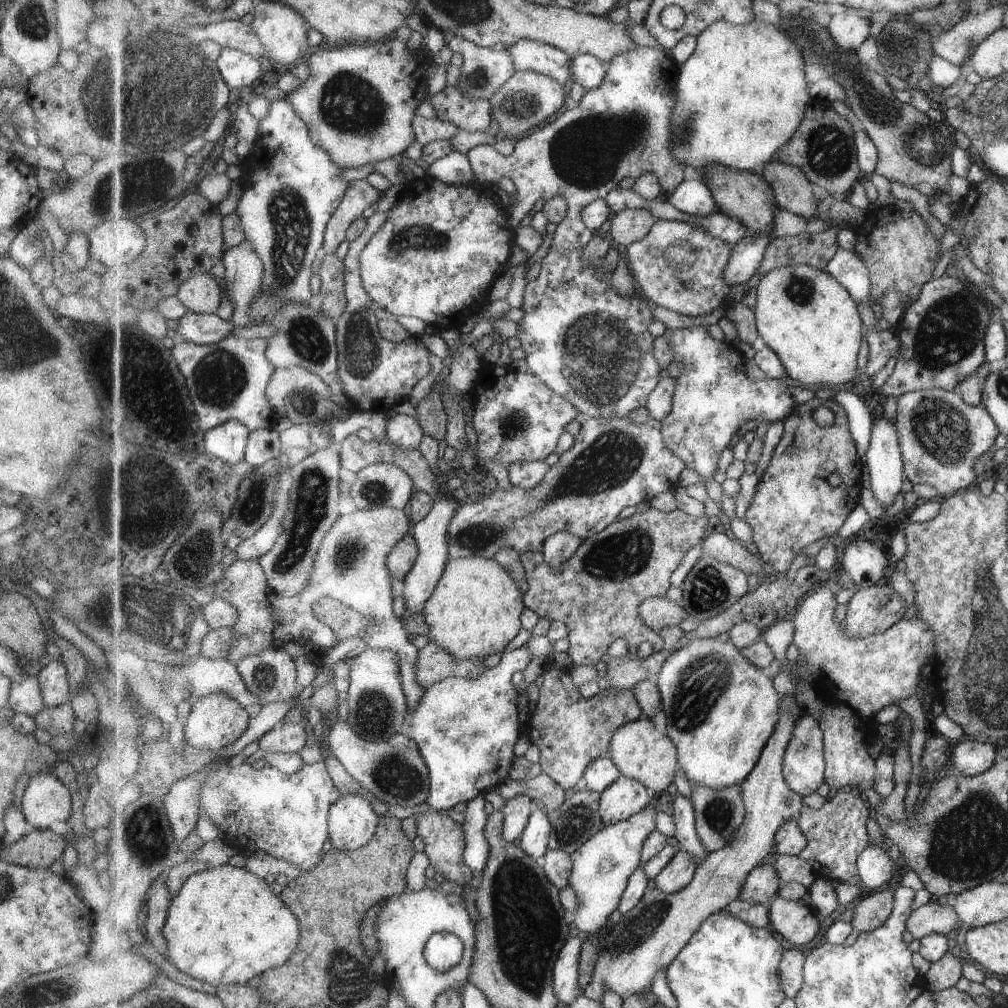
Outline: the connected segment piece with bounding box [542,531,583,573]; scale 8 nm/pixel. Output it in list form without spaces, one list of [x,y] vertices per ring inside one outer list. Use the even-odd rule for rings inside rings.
[[[567,531],[556,532],[545,541],[542,550],[544,559],[556,568],[557,573],[561,573],[561,566],[577,552],[582,542],[578,536]]]

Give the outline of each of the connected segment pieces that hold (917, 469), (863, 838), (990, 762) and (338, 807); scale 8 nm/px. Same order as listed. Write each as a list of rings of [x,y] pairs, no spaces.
[[[923,389],[908,392],[898,397],[896,425],[900,436],[906,478],[912,484],[929,484],[936,488],[940,494],[959,492],[963,488],[973,487],[981,478],[975,472],[977,460],[993,448],[997,434],[1002,434],[996,420],[983,404],[969,404],[961,393],[956,390],[948,391],[945,389]]]
[[[844,790],[835,794],[835,798],[830,796],[823,808],[814,809],[805,805],[797,821],[808,838],[808,845],[798,857],[806,860],[818,876],[834,883],[847,882],[859,887],[860,891],[867,892],[858,871],[858,859],[871,845],[871,836],[867,834],[867,820],[871,816],[869,807],[867,802]]]
[[[968,739],[958,742],[952,750],[950,769],[967,776],[983,774],[999,761],[997,749],[999,744],[991,744],[989,741]]]
[[[346,794],[332,806],[329,815],[330,841],[338,851],[354,851],[375,835],[380,816],[364,796]]]

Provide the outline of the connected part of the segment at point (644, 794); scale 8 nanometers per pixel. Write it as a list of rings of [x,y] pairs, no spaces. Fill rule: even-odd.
[[[621,775],[601,793],[600,811],[603,822],[612,825],[636,815],[653,800],[653,790],[641,781]]]

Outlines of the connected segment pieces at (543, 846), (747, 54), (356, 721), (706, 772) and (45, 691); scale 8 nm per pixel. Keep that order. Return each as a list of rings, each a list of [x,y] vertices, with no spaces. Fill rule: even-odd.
[[[534,808],[533,816],[525,827],[524,834],[520,838],[520,847],[538,862],[542,863],[545,854],[549,851],[549,841],[553,830],[549,811]]]
[[[720,20],[705,29],[697,38],[698,43],[695,52],[680,67],[677,79],[676,105],[672,116],[674,126],[674,145],[672,148],[674,155],[678,161],[686,166],[687,179],[703,179],[704,168],[712,167],[715,163],[738,171],[755,171],[762,174],[766,164],[778,160],[777,154],[779,154],[780,148],[784,147],[795,136],[797,129],[805,118],[808,106],[813,101],[809,96],[809,82],[805,78],[805,52],[802,51],[802,48],[792,39],[790,34],[781,28],[780,23],[775,21],[769,24],[767,21],[754,20],[747,24],[736,25],[726,20]]]
[[[367,648],[350,661],[347,720],[363,740],[387,742],[399,732],[410,712],[401,678],[401,657],[391,649]]]
[[[699,637],[698,639],[693,639],[691,642],[688,642],[680,649],[677,649],[672,654],[672,657],[668,661],[665,661],[657,680],[640,682],[640,684],[633,689],[633,692],[635,693],[641,708],[644,710],[644,716],[657,716],[661,710],[664,711],[664,714],[667,717],[666,726],[668,736],[671,737],[671,740],[673,740],[678,748],[680,768],[685,776],[687,776],[690,783],[699,783],[704,787],[722,789],[731,785],[741,785],[745,782],[745,779],[752,774],[752,770],[756,767],[761,753],[764,751],[765,745],[775,732],[775,727],[777,726],[777,721],[780,717],[779,704],[781,704],[782,696],[775,688],[774,679],[771,679],[771,676],[769,676],[769,673],[771,672],[772,670],[770,669],[757,668],[757,665],[754,665],[752,661],[743,656],[742,649],[735,646],[735,644],[726,637]]]
[[[46,660],[41,670],[36,674],[36,678],[46,708],[59,706],[70,697],[66,668],[61,661]]]

